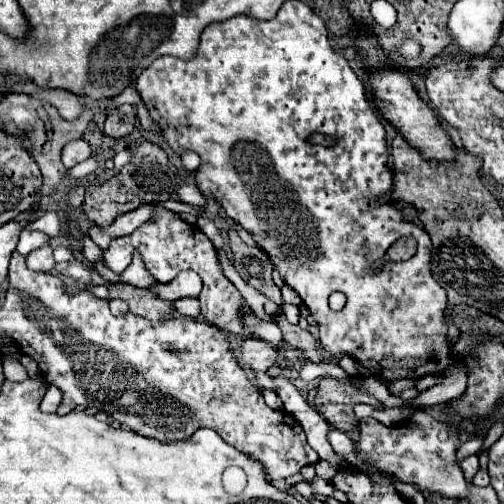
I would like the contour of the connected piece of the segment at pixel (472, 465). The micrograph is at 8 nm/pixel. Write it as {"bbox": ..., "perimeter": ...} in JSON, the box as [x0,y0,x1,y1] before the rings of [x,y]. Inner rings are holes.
{"bbox":[461,455,479,483],"perimeter":[[[475,455],[463,459],[461,461],[461,469],[465,471],[465,479],[469,479],[469,483],[471,483],[473,477],[475,477],[475,473],[477,473],[477,469],[479,469],[479,459]]]}

